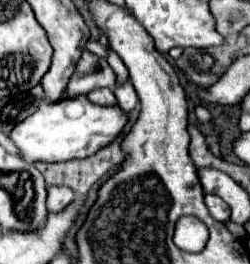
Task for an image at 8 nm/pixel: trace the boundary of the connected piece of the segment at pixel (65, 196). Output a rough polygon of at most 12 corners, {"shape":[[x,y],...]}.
{"shape":[[67,186],[47,188],[47,210],[63,210],[75,200]]}

